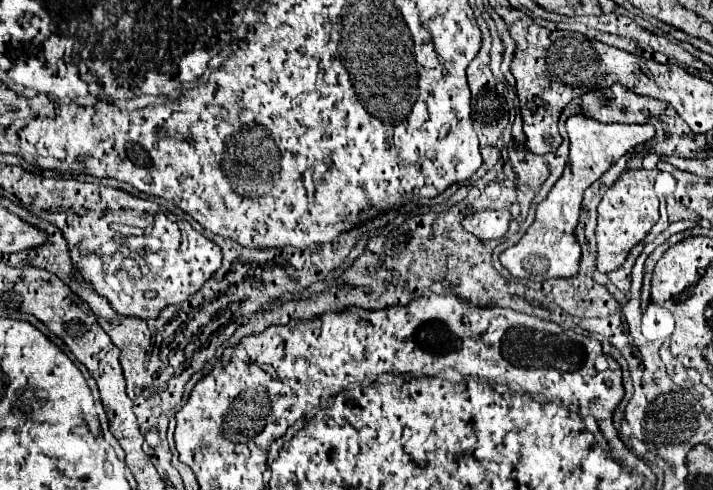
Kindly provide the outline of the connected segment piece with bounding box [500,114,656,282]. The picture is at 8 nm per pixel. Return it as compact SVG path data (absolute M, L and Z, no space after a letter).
M570 116L566 120L566 130L570 136L570 170L572 174L562 174L562 178L554 184L550 194L538 204L536 220L522 236L518 244L504 250L500 262L510 270L514 278L542 282L548 278L570 278L578 274L582 250L574 236L574 228L580 218L580 202L584 190L596 182L620 156L638 144L648 142L656 130L652 124L602 124L598 120L586 116Z

